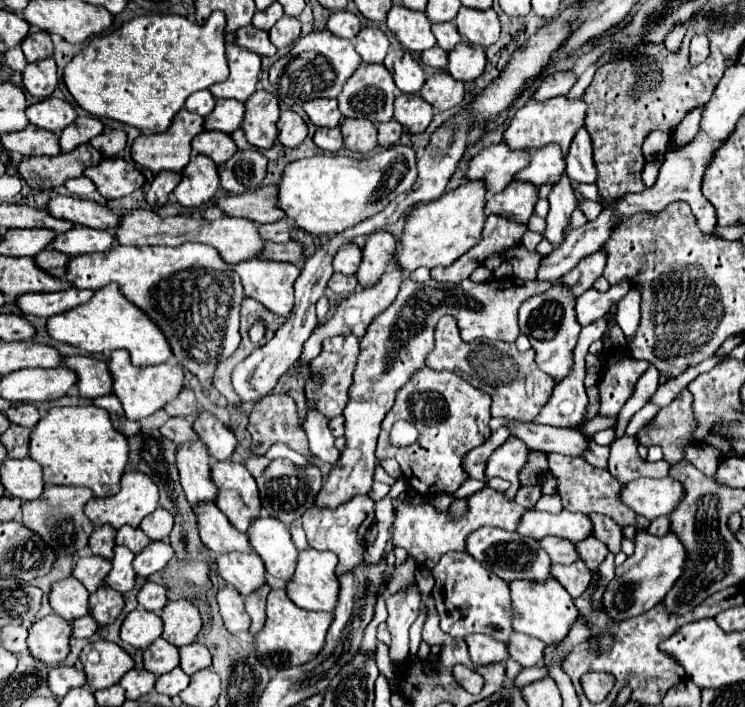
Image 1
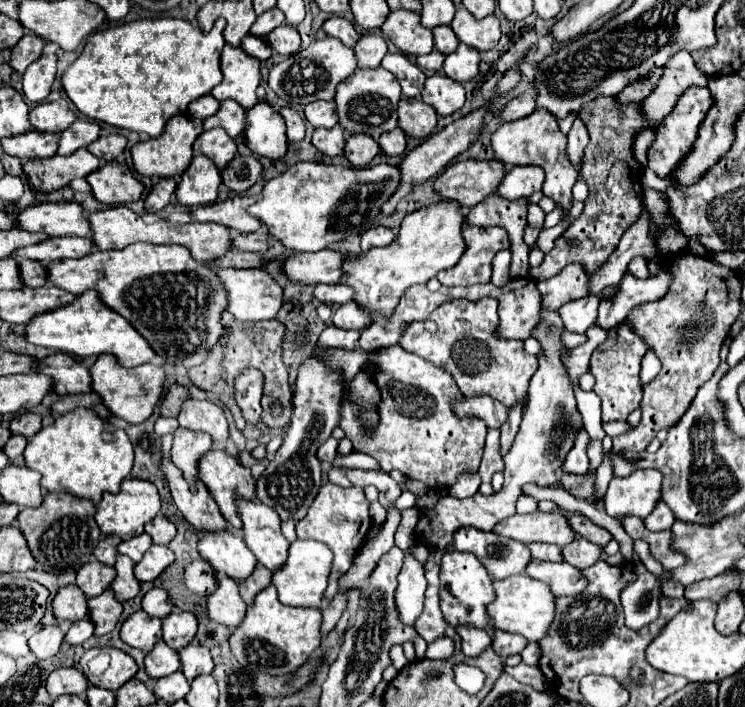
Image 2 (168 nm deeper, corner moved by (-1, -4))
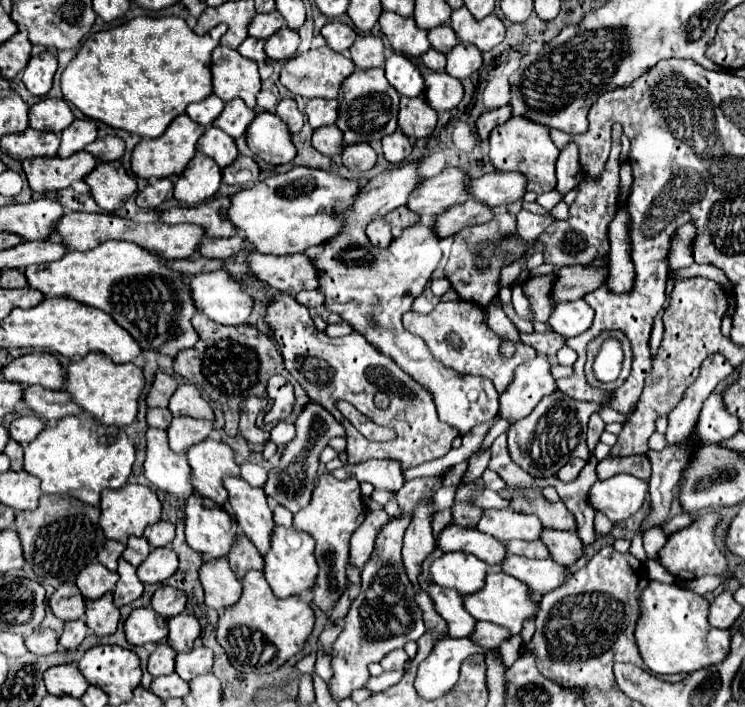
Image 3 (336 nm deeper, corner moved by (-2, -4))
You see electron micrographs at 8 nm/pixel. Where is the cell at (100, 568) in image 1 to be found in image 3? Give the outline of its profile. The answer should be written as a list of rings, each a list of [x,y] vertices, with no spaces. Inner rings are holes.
[[[91,562],[87,568],[83,568],[83,572],[79,572],[77,586],[87,600],[95,600],[105,592],[113,592],[117,580],[119,580],[117,572],[103,568],[103,564],[99,562]]]

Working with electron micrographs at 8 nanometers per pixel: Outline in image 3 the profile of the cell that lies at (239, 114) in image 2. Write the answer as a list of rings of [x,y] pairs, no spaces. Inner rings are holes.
[[[235,98],[231,102],[225,104],[225,110],[219,114],[219,118],[215,118],[213,126],[221,128],[223,132],[227,132],[233,138],[239,138],[241,134],[245,134],[249,122],[255,118],[255,112],[249,110],[243,100]]]

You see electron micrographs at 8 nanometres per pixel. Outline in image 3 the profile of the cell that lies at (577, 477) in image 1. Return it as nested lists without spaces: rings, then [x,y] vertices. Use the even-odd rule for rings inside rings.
[[[703,514],[701,518],[697,518],[689,528],[677,530],[671,536],[667,536],[667,544],[657,552],[657,560],[659,564],[671,572],[673,576],[681,576],[683,580],[693,580],[705,574],[727,574],[729,566],[727,566],[727,558],[725,554],[717,548],[715,544],[715,534],[713,528],[719,522],[719,514]]]

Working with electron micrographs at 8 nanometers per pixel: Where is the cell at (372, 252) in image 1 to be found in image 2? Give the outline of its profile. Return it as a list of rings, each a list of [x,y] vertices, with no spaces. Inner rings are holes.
[[[372,226],[366,232],[362,232],[360,247],[362,252],[368,252],[370,248],[382,247],[390,244],[394,240],[394,232],[384,226]]]

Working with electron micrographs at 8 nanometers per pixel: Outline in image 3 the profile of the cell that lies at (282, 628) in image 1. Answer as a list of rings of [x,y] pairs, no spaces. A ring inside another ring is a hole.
[[[247,572],[239,602],[219,616],[217,640],[237,670],[251,674],[271,674],[303,650],[313,626],[315,614],[309,604],[305,604],[299,596],[291,596],[291,600],[279,600],[271,592],[263,572]]]

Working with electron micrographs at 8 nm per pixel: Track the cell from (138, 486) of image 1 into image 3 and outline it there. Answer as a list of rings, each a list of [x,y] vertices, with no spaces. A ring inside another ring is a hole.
[[[125,484],[119,490],[103,490],[101,492],[99,524],[101,524],[101,528],[109,540],[117,540],[117,542],[127,544],[129,536],[143,536],[145,526],[155,524],[159,518],[161,518],[161,502],[149,486]]]

